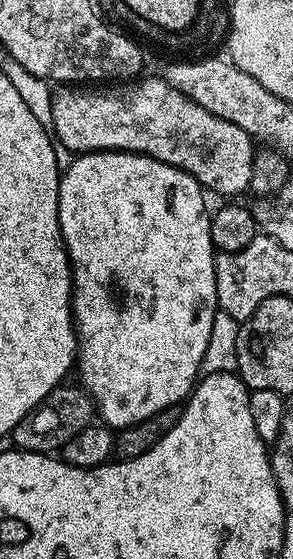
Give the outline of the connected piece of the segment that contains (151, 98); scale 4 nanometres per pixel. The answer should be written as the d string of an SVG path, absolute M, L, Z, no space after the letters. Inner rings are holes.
M144 78L120 81L115 85L53 86L54 125L51 130L54 132L55 142L66 145L66 149L74 153L132 151L135 155L145 155L190 173L209 192L217 191L220 195L228 195L224 197L240 197L236 195L247 192L250 188L252 162L256 156L252 136L238 129L238 125L230 125L230 121L222 121L222 117L214 117L214 113L202 109L202 105L188 99L177 87L171 87L167 78Z

